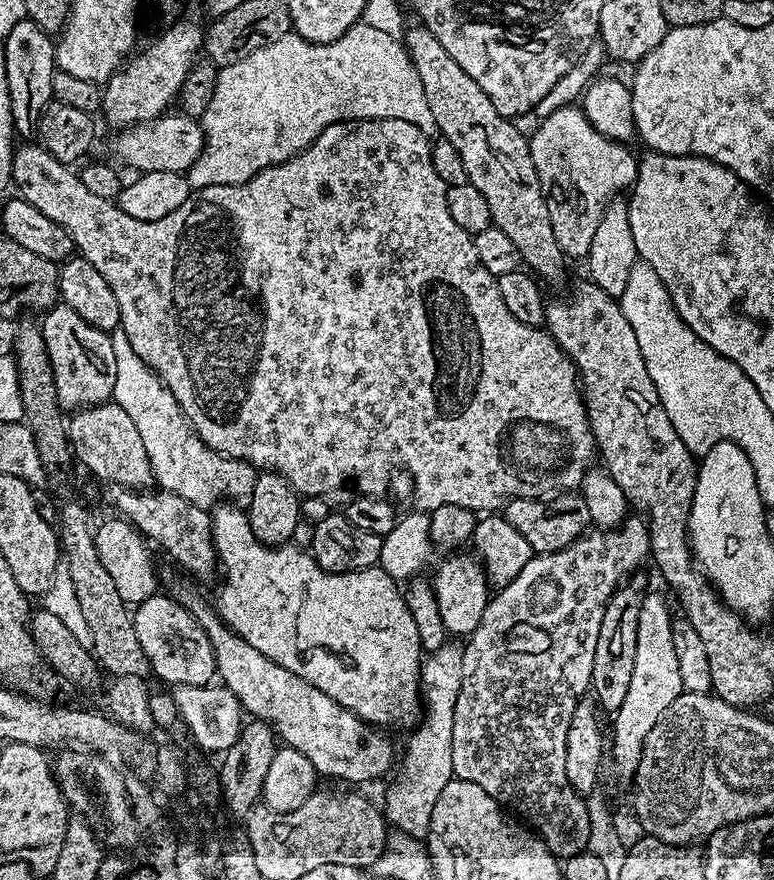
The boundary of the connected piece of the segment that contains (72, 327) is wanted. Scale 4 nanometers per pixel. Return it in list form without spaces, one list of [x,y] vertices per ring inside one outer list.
[[[63,302],[43,313],[42,327],[54,374],[54,390],[61,409],[79,410],[90,408],[93,404],[109,403],[112,400],[114,378],[118,374],[111,335],[90,326],[86,318],[80,317]]]

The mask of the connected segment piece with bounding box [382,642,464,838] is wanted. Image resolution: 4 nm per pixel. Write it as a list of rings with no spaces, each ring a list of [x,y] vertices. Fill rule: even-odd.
[[[456,642],[445,643],[435,654],[427,657],[422,668],[422,719],[420,729],[416,732],[416,741],[409,746],[409,756],[404,760],[404,769],[400,777],[388,788],[384,796],[382,811],[385,820],[395,831],[405,832],[408,836],[427,837],[430,830],[430,818],[434,814],[434,802],[442,794],[442,786],[454,779],[452,775],[452,743],[454,742],[454,706],[458,703],[458,690],[462,687],[463,647]]]

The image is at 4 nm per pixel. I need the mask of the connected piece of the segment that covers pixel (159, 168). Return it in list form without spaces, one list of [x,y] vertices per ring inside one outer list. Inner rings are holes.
[[[165,114],[157,120],[142,124],[130,124],[115,133],[112,148],[128,168],[137,168],[137,173],[178,172],[187,173],[204,149],[204,125],[195,116]]]

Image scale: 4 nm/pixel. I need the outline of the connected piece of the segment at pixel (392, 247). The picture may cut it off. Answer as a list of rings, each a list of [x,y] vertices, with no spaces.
[[[382,118],[381,120],[346,120],[339,124],[331,124],[314,138],[310,147],[302,149],[300,155],[292,156],[281,164],[272,164],[261,172],[256,172],[246,182],[241,184],[219,184],[218,186],[206,186],[197,188],[182,202],[174,214],[166,214],[166,218],[158,218],[154,222],[146,222],[138,218],[130,218],[120,209],[119,203],[98,198],[98,194],[90,194],[90,189],[82,186],[82,178],[69,165],[63,164],[58,158],[54,158],[43,146],[36,142],[24,142],[15,149],[12,154],[12,184],[20,187],[19,199],[30,202],[34,210],[42,210],[46,218],[54,218],[70,234],[70,238],[76,244],[76,252],[84,257],[102,278],[114,290],[114,298],[118,298],[118,314],[120,315],[119,331],[130,338],[130,346],[146,366],[150,366],[153,372],[159,376],[164,387],[170,390],[170,394],[180,403],[188,423],[194,431],[200,435],[200,440],[206,446],[210,446],[215,452],[229,456],[235,460],[244,460],[252,464],[258,470],[277,472],[288,480],[288,485],[301,497],[323,496],[329,501],[341,500],[347,502],[356,496],[384,496],[389,491],[389,484],[393,472],[403,470],[409,472],[413,478],[412,500],[425,514],[431,514],[436,508],[448,505],[450,507],[464,507],[477,514],[492,514],[503,509],[509,500],[518,498],[530,498],[538,500],[551,497],[553,494],[563,493],[565,490],[579,489],[583,480],[583,474],[593,463],[597,455],[596,439],[592,433],[592,427],[588,421],[588,410],[584,407],[584,397],[580,387],[580,381],[576,375],[576,365],[566,355],[564,349],[558,346],[558,342],[543,327],[535,328],[526,326],[526,322],[518,322],[510,310],[506,310],[506,302],[502,302],[502,294],[498,291],[497,276],[490,274],[486,266],[482,266],[482,258],[478,258],[478,250],[473,233],[462,230],[458,222],[450,214],[448,205],[448,185],[438,178],[438,170],[432,161],[432,140],[430,136],[419,129],[413,122],[403,121],[402,118]]]

